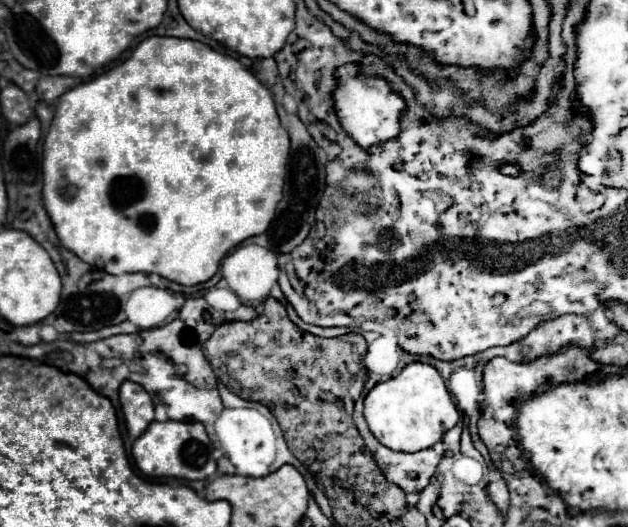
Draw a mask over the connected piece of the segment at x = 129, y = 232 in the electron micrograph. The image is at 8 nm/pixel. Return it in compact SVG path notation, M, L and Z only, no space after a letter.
M153 35L141 41L131 57L121 65L61 95L55 109L55 119L43 145L43 201L61 245L73 251L85 263L95 265L97 269L103 269L111 275L141 271L157 273L181 285L197 285L209 281L217 273L219 263L229 249L253 235L267 231L275 215L275 207L281 201L289 157L289 135L279 123L271 93L235 57L217 53L201 41Z

